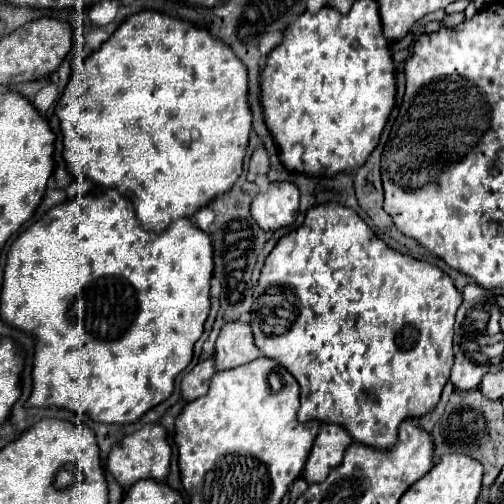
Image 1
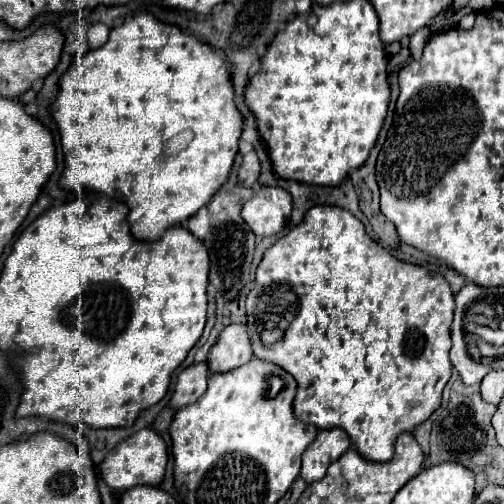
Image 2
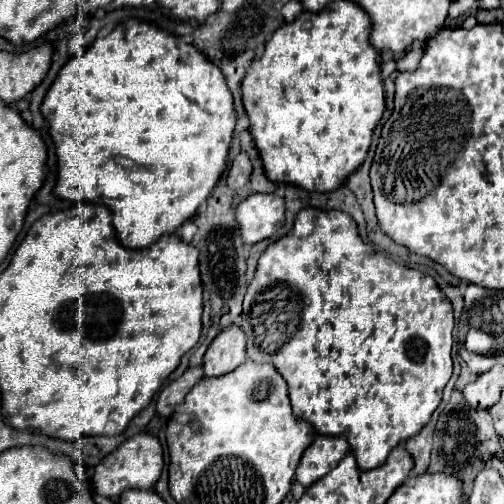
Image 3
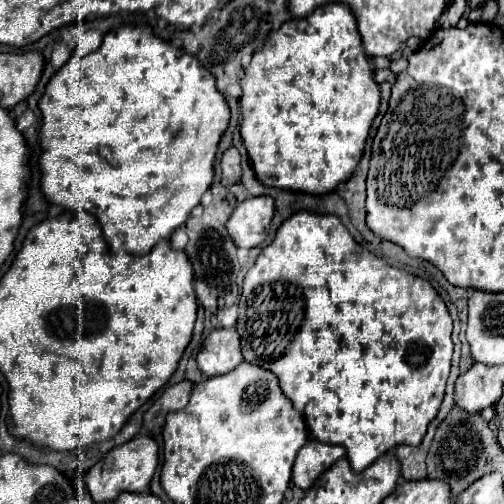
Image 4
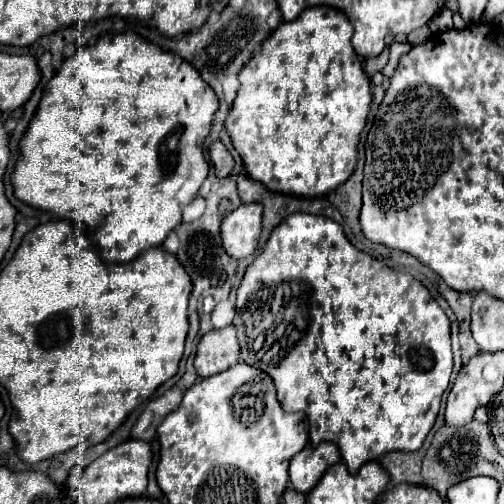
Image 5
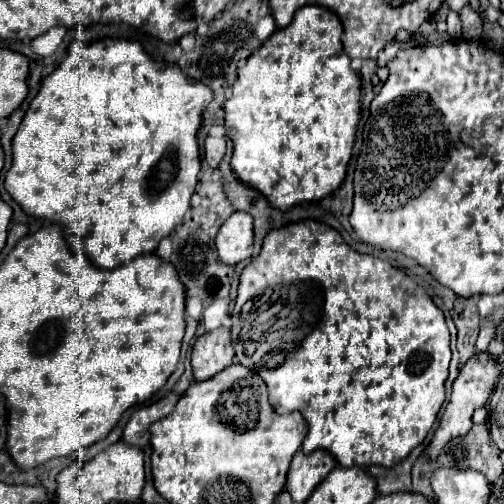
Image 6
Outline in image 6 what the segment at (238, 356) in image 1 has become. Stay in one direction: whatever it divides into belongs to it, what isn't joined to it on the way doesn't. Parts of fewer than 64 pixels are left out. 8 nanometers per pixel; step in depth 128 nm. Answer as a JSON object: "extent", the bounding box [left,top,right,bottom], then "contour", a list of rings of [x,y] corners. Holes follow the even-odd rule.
{"extent":[192,328,234,380],"contour":[[[228,328],[202,334],[192,348],[192,370],[196,380],[208,380],[234,362],[234,348]]]}

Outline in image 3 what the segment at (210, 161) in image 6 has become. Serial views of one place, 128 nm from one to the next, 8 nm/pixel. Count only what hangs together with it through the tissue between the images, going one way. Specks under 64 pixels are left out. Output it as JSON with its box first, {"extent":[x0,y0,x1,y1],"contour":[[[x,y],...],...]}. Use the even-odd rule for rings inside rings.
{"extent":[226,152,252,190],"contour":[[[240,152],[230,164],[230,170],[228,170],[228,176],[226,176],[226,184],[232,190],[240,190],[240,188],[244,188],[248,184],[250,174],[252,174],[252,164],[250,164],[246,152]]]}

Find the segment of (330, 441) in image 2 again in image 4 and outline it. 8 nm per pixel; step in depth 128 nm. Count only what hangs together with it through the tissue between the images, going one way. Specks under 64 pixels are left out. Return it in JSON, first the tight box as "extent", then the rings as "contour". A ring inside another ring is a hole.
{"extent":[292,440,344,490],"contour":[[[310,440],[300,448],[294,466],[292,466],[292,482],[294,486],[308,490],[318,480],[318,476],[328,470],[336,460],[344,456],[344,448],[338,444],[324,444],[318,440]]]}

